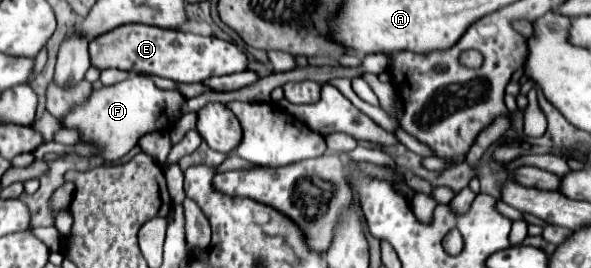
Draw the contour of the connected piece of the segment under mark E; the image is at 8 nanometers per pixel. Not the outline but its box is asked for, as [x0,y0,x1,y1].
[90,23,248,83]

